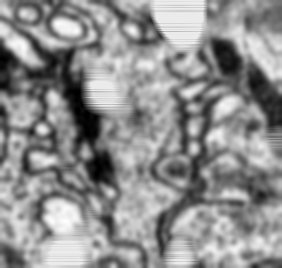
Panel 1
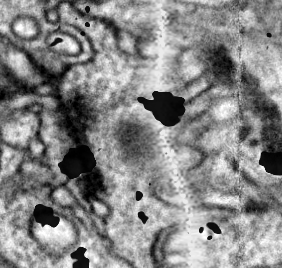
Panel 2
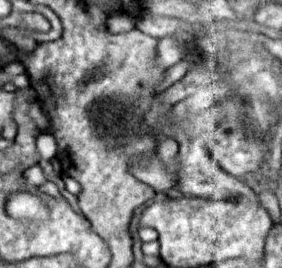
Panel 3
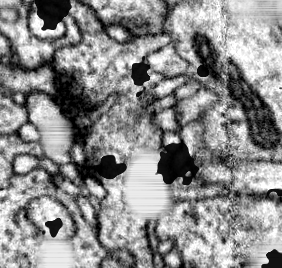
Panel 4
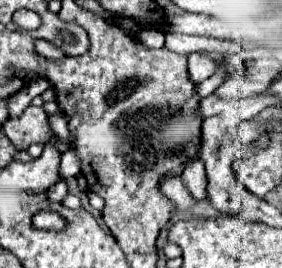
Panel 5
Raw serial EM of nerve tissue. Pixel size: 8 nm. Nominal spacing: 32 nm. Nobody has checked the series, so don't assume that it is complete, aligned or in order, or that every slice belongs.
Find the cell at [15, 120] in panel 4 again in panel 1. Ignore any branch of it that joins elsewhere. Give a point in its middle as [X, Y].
[20, 108]

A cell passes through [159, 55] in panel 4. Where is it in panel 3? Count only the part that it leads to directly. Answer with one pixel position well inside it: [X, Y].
[169, 53]

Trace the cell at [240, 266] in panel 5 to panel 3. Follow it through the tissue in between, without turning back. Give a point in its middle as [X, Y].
[195, 232]

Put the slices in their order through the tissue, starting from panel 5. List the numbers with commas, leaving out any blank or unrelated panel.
5, 3, 2, 1, 4

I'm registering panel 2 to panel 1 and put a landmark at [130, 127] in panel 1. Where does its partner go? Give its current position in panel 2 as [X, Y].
[124, 144]

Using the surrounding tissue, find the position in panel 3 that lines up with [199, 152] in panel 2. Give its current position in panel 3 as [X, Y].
[175, 141]

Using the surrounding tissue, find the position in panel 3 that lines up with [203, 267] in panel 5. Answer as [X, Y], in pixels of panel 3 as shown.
[179, 249]

